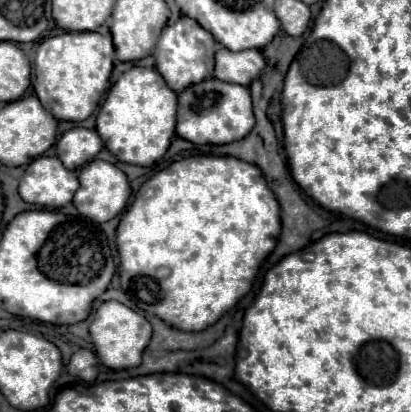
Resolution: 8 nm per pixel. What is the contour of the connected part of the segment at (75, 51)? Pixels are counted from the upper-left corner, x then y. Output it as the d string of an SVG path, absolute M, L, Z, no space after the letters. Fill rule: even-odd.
M70 31L48 37L40 43L32 64L31 85L36 96L58 121L84 121L98 107L108 89L110 69L102 67L102 35L92 31Z

